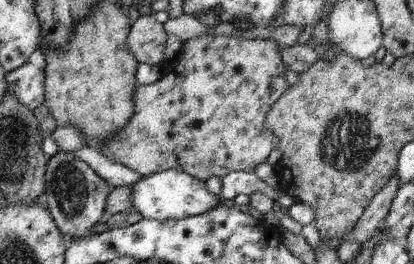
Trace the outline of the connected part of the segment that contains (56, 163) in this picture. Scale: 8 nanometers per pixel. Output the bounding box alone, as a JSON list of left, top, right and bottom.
[45,151,110,239]

